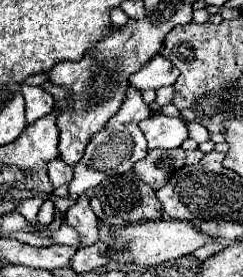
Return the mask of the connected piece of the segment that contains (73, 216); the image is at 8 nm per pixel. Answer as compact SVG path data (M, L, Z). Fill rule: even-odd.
M81 195L77 199L77 203L65 213L67 223L79 233L81 237L81 247L93 245L95 241L99 241L99 233L97 233L97 217L89 207L89 199L85 195Z

